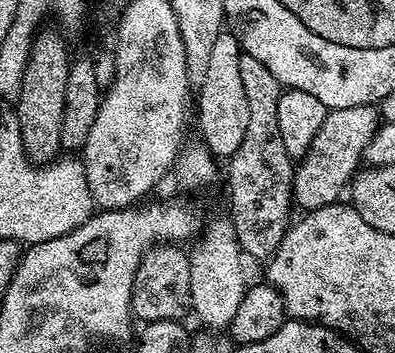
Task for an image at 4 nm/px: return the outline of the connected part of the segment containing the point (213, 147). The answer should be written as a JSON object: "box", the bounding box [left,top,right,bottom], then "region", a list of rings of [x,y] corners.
{"box":[195,31,247,158],"region":[[[221,31],[219,38],[215,38],[211,62],[199,86],[198,92],[201,93],[195,96],[195,124],[197,120],[197,128],[201,131],[199,140],[215,158],[233,156],[247,134],[247,94],[239,78],[239,58],[242,54],[241,44],[232,32]]]}

